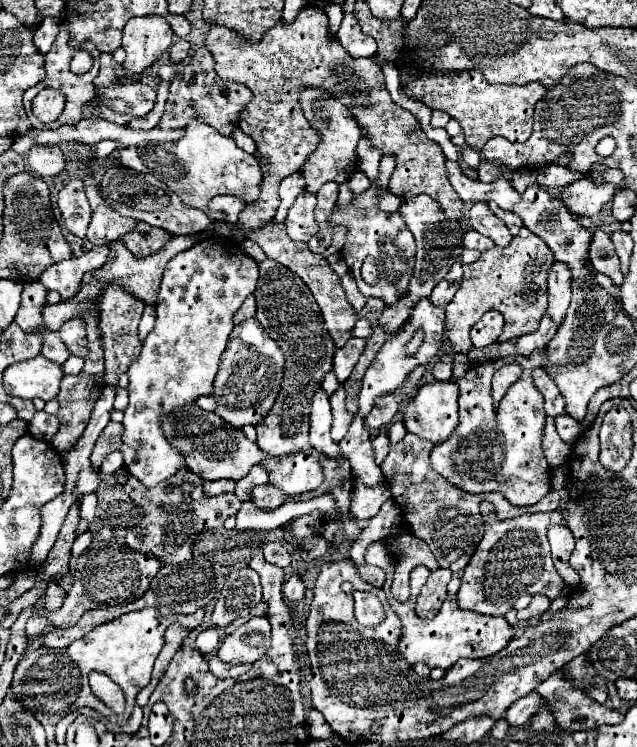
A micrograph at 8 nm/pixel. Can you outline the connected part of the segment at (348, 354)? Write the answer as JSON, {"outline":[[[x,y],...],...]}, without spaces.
{"outline":[[[352,337],[342,349],[336,349],[336,355],[334,355],[334,375],[338,377],[340,383],[344,383],[350,377],[350,373],[352,373],[354,365],[358,363],[358,357],[364,351],[364,347],[366,347],[366,339]]]}

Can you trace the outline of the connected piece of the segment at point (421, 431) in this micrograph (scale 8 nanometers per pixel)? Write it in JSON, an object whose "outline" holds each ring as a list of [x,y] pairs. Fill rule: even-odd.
{"outline":[[[434,381],[422,385],[416,397],[402,409],[402,423],[408,433],[414,433],[432,443],[444,441],[458,425],[458,387],[452,381]]]}

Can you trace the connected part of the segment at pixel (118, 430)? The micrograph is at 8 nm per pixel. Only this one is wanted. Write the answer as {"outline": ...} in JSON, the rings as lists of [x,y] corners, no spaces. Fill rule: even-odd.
{"outline":[[[110,421],[94,445],[94,451],[92,451],[92,465],[94,467],[98,467],[110,451],[116,451],[120,447],[120,435],[122,435],[122,425]]]}

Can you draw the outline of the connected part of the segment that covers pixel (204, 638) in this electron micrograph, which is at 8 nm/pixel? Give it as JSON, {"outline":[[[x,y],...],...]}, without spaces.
{"outline":[[[216,629],[200,631],[200,635],[196,637],[196,647],[198,647],[198,651],[200,651],[204,657],[214,655],[216,649],[218,649],[218,643],[220,643],[220,633],[218,633]]]}

